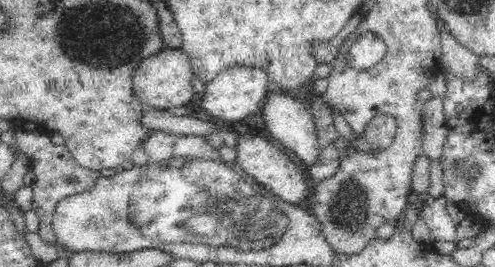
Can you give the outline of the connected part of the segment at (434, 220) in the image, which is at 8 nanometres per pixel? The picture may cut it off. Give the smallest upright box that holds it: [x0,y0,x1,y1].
[420,195,457,241]

